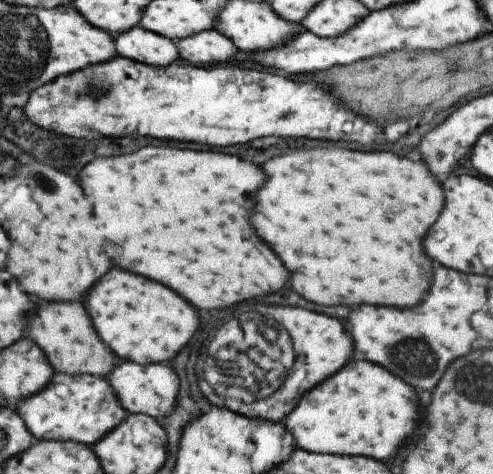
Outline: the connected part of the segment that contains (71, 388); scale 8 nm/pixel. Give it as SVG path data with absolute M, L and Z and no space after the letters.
M56 373L46 388L19 404L18 412L38 441L76 441L91 447L120 425L128 414L106 378L66 373Z

